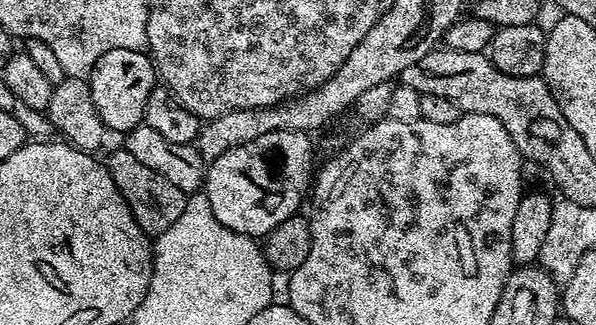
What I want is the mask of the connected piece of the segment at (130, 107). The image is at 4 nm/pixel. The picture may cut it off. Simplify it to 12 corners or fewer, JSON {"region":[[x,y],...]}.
{"region":[[116,49],[87,80],[106,130],[144,122],[159,78],[148,52]]}

